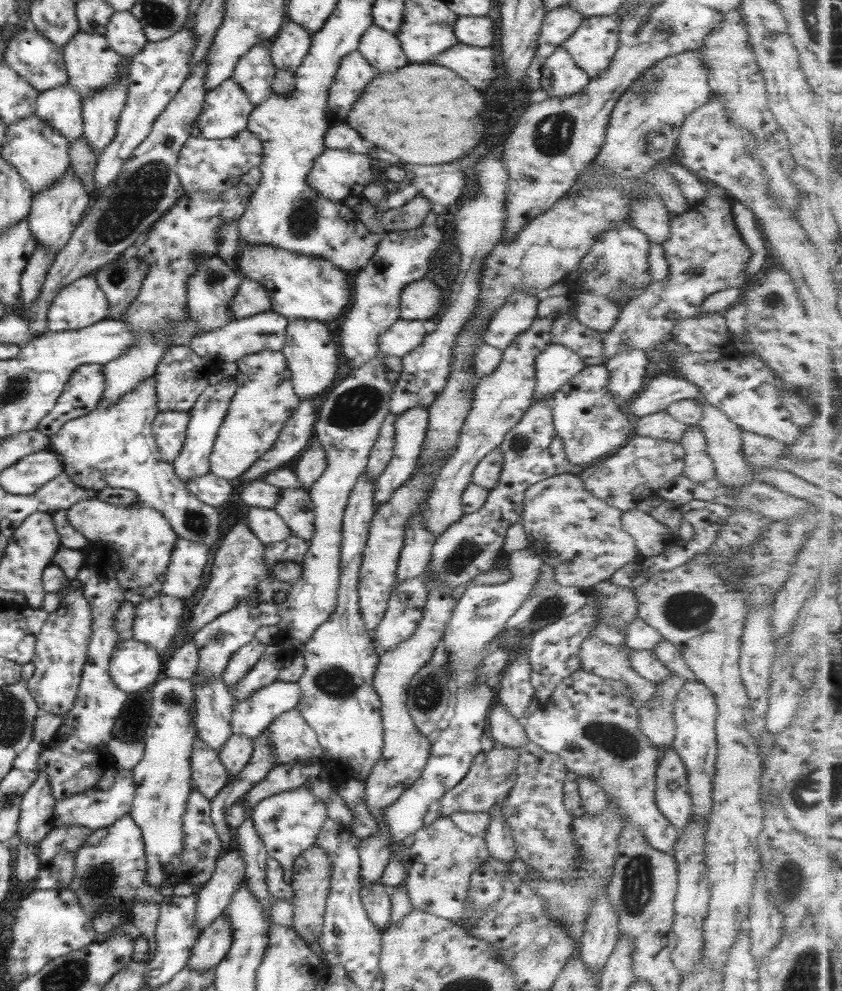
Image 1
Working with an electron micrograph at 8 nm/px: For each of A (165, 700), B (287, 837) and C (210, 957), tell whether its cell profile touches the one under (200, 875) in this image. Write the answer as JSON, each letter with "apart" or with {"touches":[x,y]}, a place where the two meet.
{"A":{"touches":[182,834]},"B":"apart","C":"apart"}

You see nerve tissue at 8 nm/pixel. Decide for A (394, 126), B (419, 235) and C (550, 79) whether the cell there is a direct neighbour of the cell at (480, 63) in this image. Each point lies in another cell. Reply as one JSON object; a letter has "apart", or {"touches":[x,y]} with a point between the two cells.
{"A":{"touches":[451,70]},"B":"apart","C":"apart"}

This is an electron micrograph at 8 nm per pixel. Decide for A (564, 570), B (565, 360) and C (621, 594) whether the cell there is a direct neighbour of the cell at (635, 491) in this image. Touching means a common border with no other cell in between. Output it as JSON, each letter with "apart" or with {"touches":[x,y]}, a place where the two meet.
{"A":{"touches":[597,497]},"B":"apart","C":"apart"}

